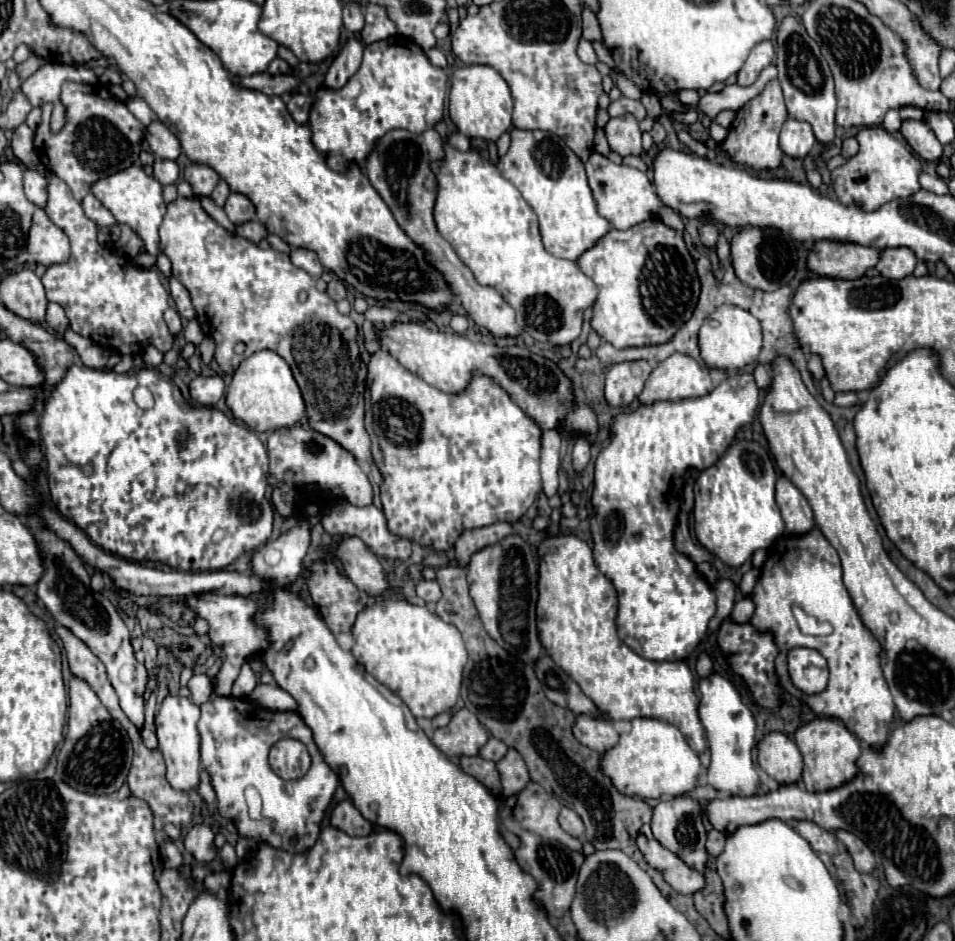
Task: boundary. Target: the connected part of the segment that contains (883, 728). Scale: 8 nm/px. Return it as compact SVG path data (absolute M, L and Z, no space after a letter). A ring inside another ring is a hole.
M814 527L810 529L806 535L798 535L798 537L780 537L778 541L774 541L768 547L768 557L766 563L760 569L760 577L758 583L754 587L754 591L750 593L750 599L756 605L756 611L750 619L750 623L760 631L760 633L772 633L774 643L778 647L810 647L816 649L818 653L822 653L828 661L828 669L830 669L830 681L828 687L824 689L824 693L818 695L804 695L800 691L794 691L792 685L784 685L788 689L788 693L792 693L794 697L798 697L800 701L808 703L808 707L816 713L816 715L826 715L826 717L834 717L840 719L866 747L880 751L890 735L890 723L894 719L896 707L894 707L894 697L890 695L890 687L882 675L882 663L880 663L880 655L882 655L882 645L878 643L876 635L862 623L862 617L858 615L858 609L854 607L848 589L842 583L842 573L840 573L840 559L836 549L822 537L820 529ZM798 603L800 607L804 607L806 613L830 613L830 623L834 625L834 633L828 637L808 637L802 635L796 627L796 621L792 617L790 605Z

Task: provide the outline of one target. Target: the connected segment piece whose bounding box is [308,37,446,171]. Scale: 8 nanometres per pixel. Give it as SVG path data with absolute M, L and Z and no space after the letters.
M412 39L396 41L378 41L364 49L362 67L356 75L348 79L342 89L332 91L330 87L320 87L316 91L314 105L310 109L310 129L312 143L318 151L330 153L328 163L332 169L344 169L350 161L362 165L368 153L372 151L378 137L388 133L390 129L406 129L406 131L426 131L432 129L444 113L444 97L446 97L446 69L434 69L424 55L424 51Z

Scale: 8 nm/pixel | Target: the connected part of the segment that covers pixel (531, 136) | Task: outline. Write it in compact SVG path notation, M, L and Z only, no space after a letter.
M514 129L510 149L498 159L498 171L512 181L540 223L542 243L554 257L576 261L586 249L590 249L600 237L604 237L612 225L598 215L592 191L586 181L582 161L572 149L554 133L548 131L520 131Z

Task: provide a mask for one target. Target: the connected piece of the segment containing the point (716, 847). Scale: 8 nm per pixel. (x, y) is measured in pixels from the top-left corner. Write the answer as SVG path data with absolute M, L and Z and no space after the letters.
M710 829L708 831L708 841L706 841L708 855L718 857L724 851L724 845L726 845L726 833L720 833L716 829Z

